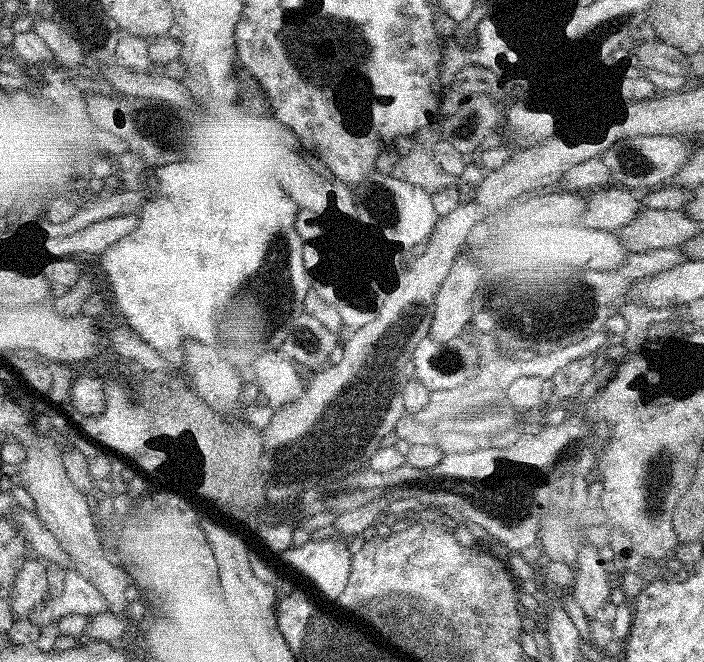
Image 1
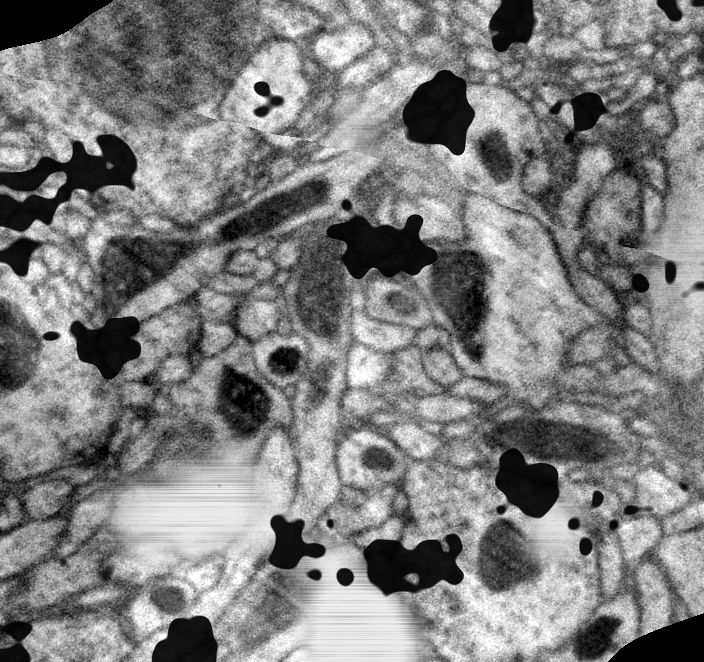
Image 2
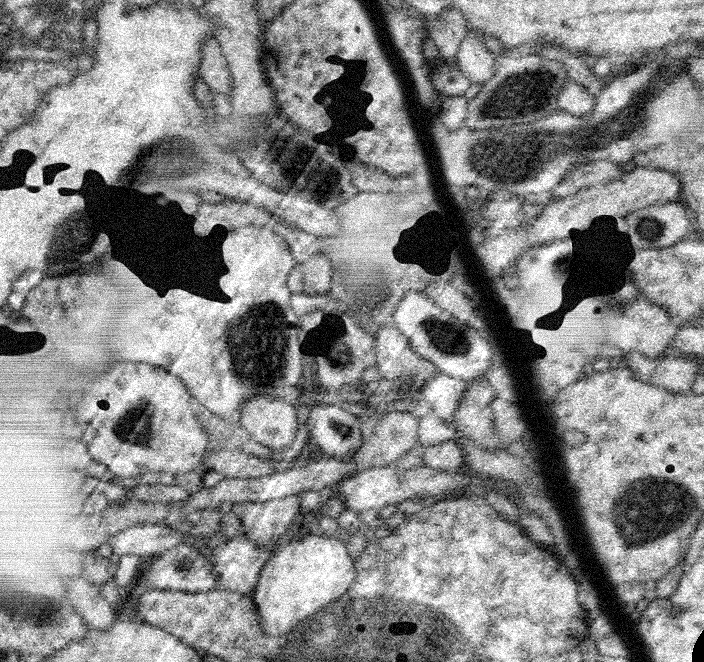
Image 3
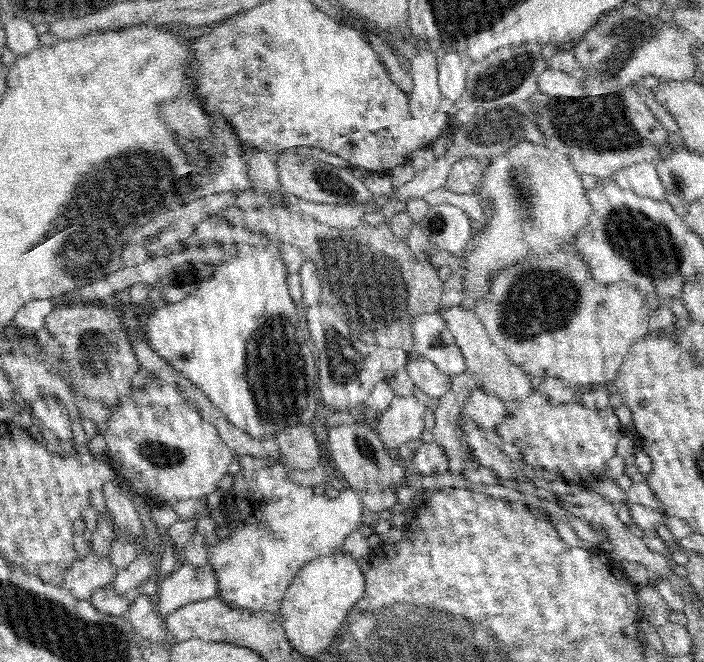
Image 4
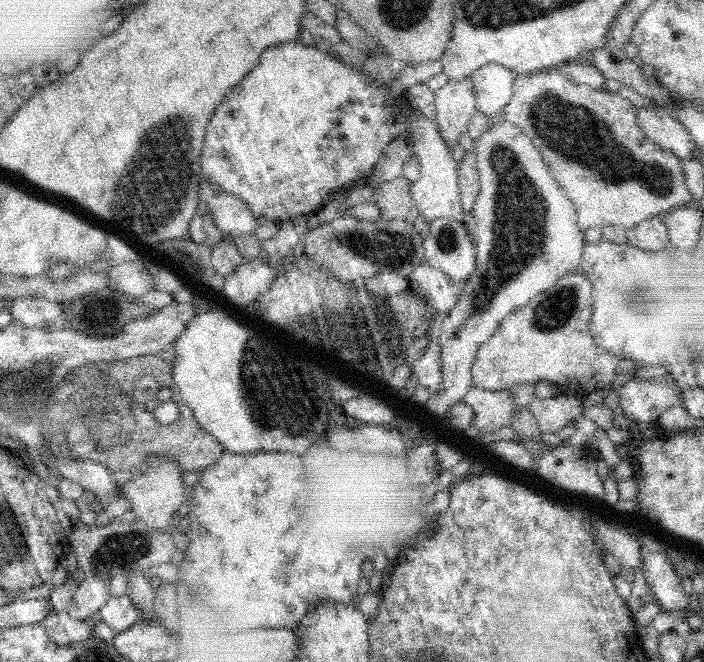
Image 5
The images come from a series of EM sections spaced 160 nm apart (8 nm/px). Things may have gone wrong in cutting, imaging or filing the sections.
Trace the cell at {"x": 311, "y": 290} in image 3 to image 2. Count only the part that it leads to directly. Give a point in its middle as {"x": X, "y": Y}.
{"x": 440, "y": 367}

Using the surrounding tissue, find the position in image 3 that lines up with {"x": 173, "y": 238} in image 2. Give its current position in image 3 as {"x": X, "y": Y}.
{"x": 495, "y": 502}

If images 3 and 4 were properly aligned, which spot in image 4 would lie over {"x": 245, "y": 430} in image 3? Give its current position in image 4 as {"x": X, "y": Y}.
{"x": 264, "y": 436}

